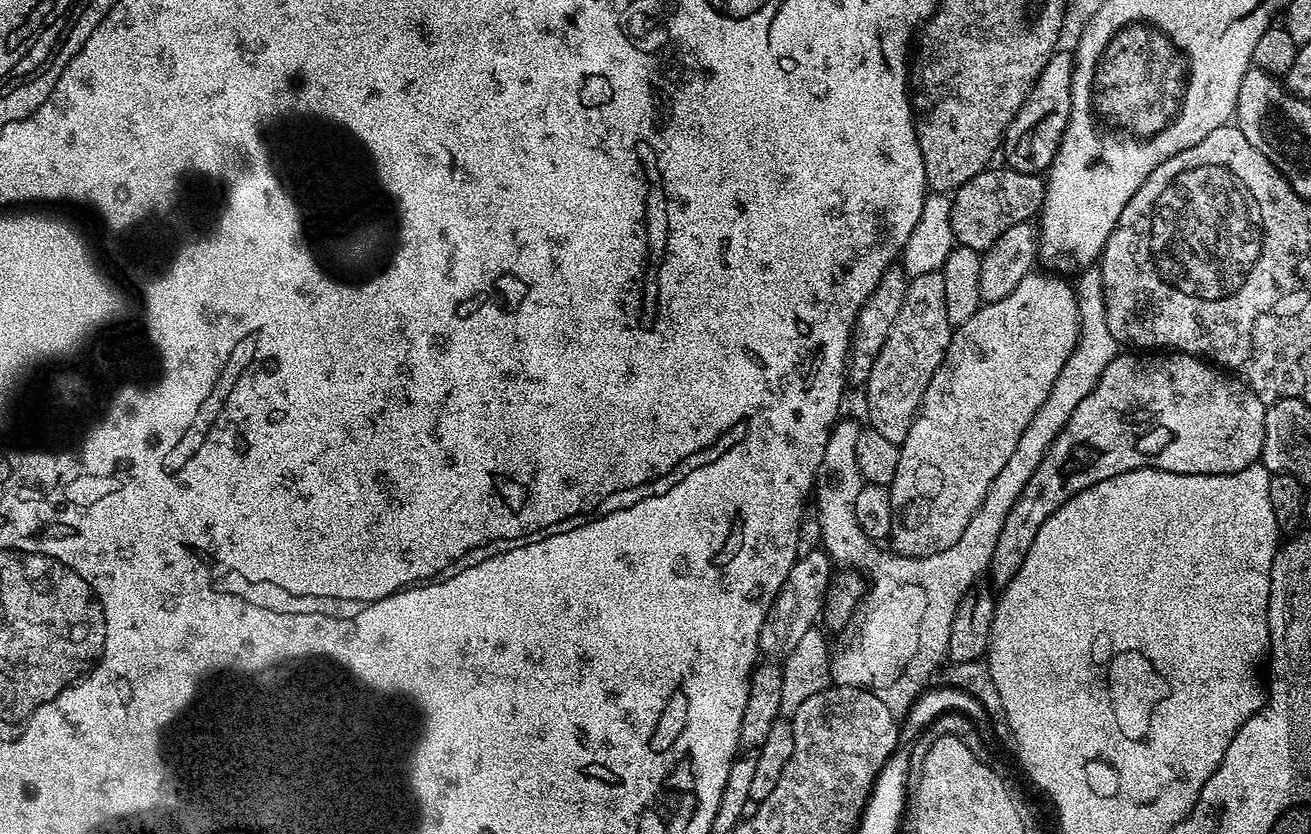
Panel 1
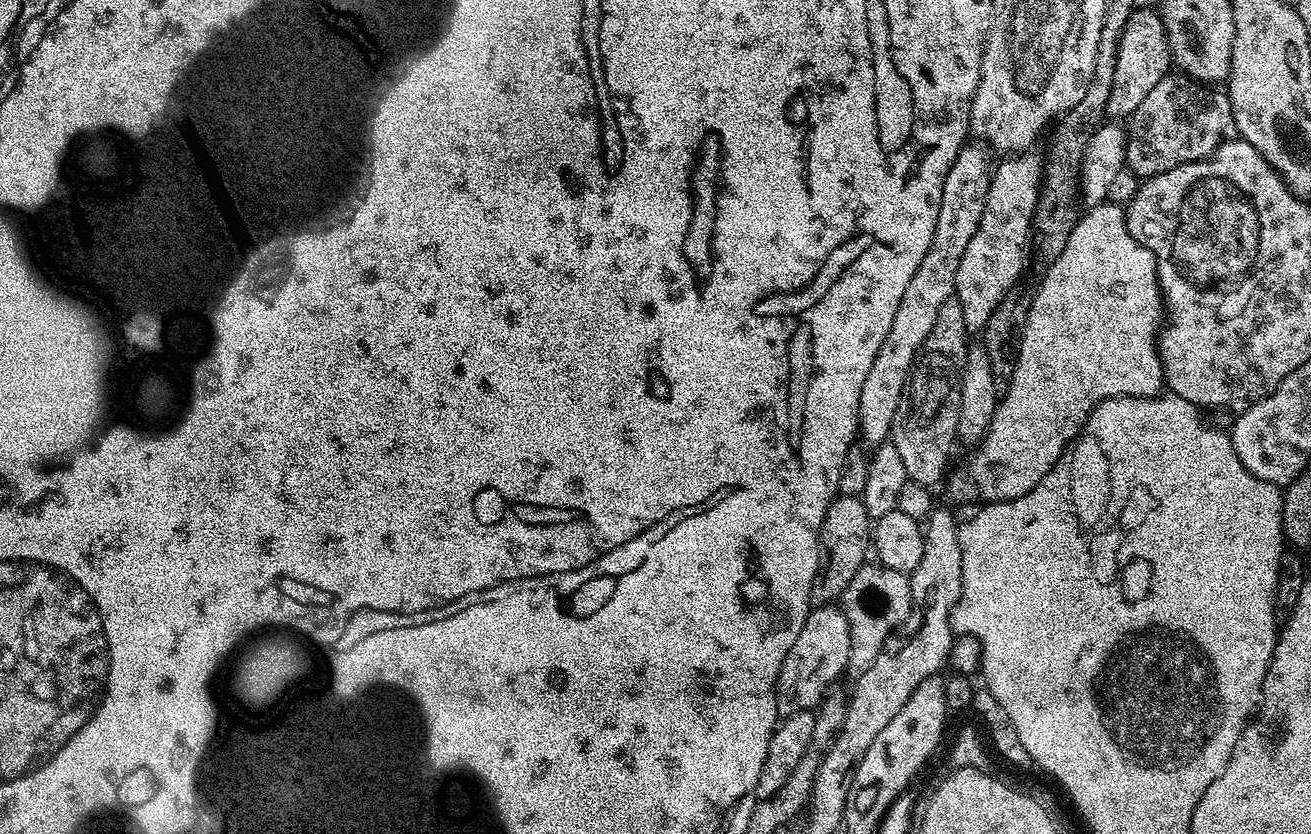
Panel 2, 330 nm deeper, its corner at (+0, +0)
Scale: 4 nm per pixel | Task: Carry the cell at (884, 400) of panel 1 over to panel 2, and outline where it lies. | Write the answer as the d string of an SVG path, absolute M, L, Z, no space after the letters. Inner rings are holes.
M947 300L942 310L938 310L934 327L930 329L926 342L922 342L920 353L912 363L908 381L902 390L902 402L898 402L898 414L894 414L892 423L890 441L906 466L908 479L919 484L936 486L949 471L948 459L952 456L952 447L958 444L956 431L960 421L960 379L964 373L964 358L969 343L966 314L959 300Z

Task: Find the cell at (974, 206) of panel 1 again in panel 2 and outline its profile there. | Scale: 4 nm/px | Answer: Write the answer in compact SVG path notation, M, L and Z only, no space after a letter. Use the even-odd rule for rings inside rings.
M1169 74L1142 98L1138 110L1134 110L1127 121L1124 163L1127 171L1135 176L1157 176L1183 164L1205 160L1218 146L1237 136L1227 91L1205 86L1191 76Z

